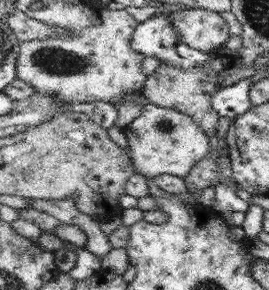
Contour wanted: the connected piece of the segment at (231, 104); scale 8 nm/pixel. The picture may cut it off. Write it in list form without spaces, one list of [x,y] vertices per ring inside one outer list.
[[[247,77],[231,86],[221,87],[212,94],[211,108],[220,117],[228,116],[234,119],[241,116],[252,105],[249,96],[251,85],[251,77]]]

